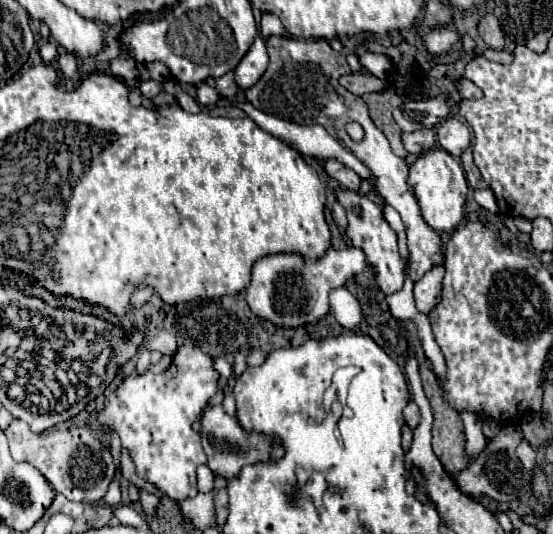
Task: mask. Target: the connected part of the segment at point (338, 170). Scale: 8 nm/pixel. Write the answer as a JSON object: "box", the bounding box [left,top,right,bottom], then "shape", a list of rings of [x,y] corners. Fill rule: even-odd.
{"box":[323,159,361,191],"shape":[[[327,159],[325,165],[323,165],[323,169],[325,169],[325,173],[327,173],[329,177],[333,177],[333,179],[335,179],[339,185],[343,185],[345,189],[351,189],[351,191],[357,191],[357,189],[359,189],[361,177],[359,177],[355,171],[351,171],[349,167],[345,167],[343,163],[339,163],[339,161],[335,161],[335,159]]]}

